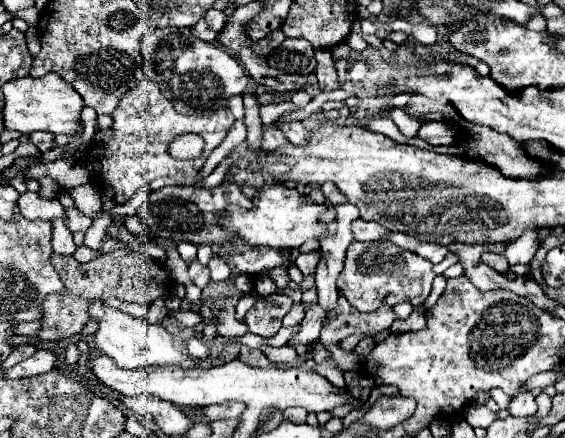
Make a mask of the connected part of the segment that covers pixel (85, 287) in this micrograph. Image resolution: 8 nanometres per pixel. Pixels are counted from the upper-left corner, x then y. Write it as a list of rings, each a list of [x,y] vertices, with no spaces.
[[[130,248],[112,250],[86,264],[76,262],[72,256],[52,254],[52,266],[58,270],[66,290],[64,296],[50,296],[42,304],[44,318],[42,318],[42,330],[38,332],[38,338],[46,342],[56,342],[80,334],[88,322],[88,306],[92,300],[113,297],[124,302],[150,304],[162,296],[168,298],[174,292],[174,280],[170,276],[170,270],[158,260],[152,260],[148,254]]]

